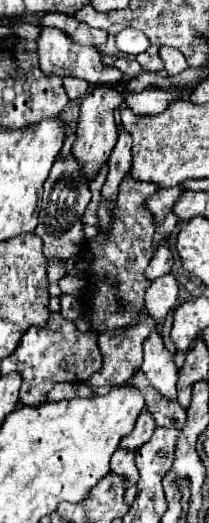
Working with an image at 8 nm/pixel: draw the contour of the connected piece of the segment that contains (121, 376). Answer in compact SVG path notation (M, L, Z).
M148 317L146 321L138 323L136 327L128 331L104 331L98 337L98 347L102 351L104 363L102 371L94 373L90 381L86 381L90 387L118 387L122 383L128 383L136 369L142 365L142 341L144 335L156 329L156 321Z

